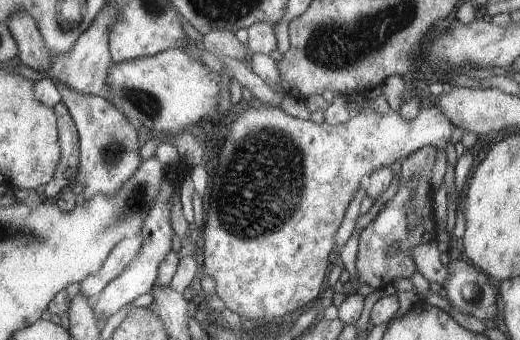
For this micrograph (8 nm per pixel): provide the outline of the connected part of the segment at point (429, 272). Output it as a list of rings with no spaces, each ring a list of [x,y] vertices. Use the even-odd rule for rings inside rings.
[[[420,243],[410,249],[410,257],[414,261],[415,269],[429,283],[442,283],[446,281],[446,266],[440,263],[437,243]]]

